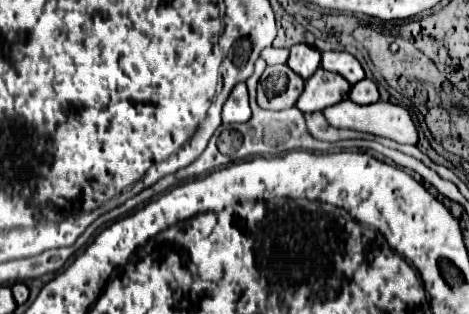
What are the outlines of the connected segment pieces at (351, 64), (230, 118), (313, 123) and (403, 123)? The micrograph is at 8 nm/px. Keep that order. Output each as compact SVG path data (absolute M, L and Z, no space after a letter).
M336 51L322 53L322 67L324 67L326 71L332 71L332 73L342 75L344 79L350 81L350 85L354 85L354 83L358 83L360 79L364 79L364 69L362 69L362 65L360 65L358 59L352 57L350 53L336 53Z
M240 83L236 85L236 89L232 89L228 101L224 103L222 121L224 123L244 123L248 119L250 119L248 91L246 91L246 83Z
M320 113L305 114L305 121L308 131L311 135L314 135L316 139L324 139L324 141L336 141L334 139L334 133L332 133L332 127L324 123L324 117Z
M344 99L336 105L330 105L322 111L322 115L326 117L326 121L332 127L344 127L344 129L354 129L354 131L364 131L364 133L372 133L376 137L388 137L392 141L398 143L408 143L408 145L418 145L418 131L416 125L412 121L412 115L406 107L390 103L390 101L376 101L372 105L358 105L350 99Z

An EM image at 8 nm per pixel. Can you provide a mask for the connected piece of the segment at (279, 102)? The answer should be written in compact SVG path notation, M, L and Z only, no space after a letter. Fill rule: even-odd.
M272 65L260 77L258 83L258 105L262 109L290 109L296 105L304 81L288 65Z

